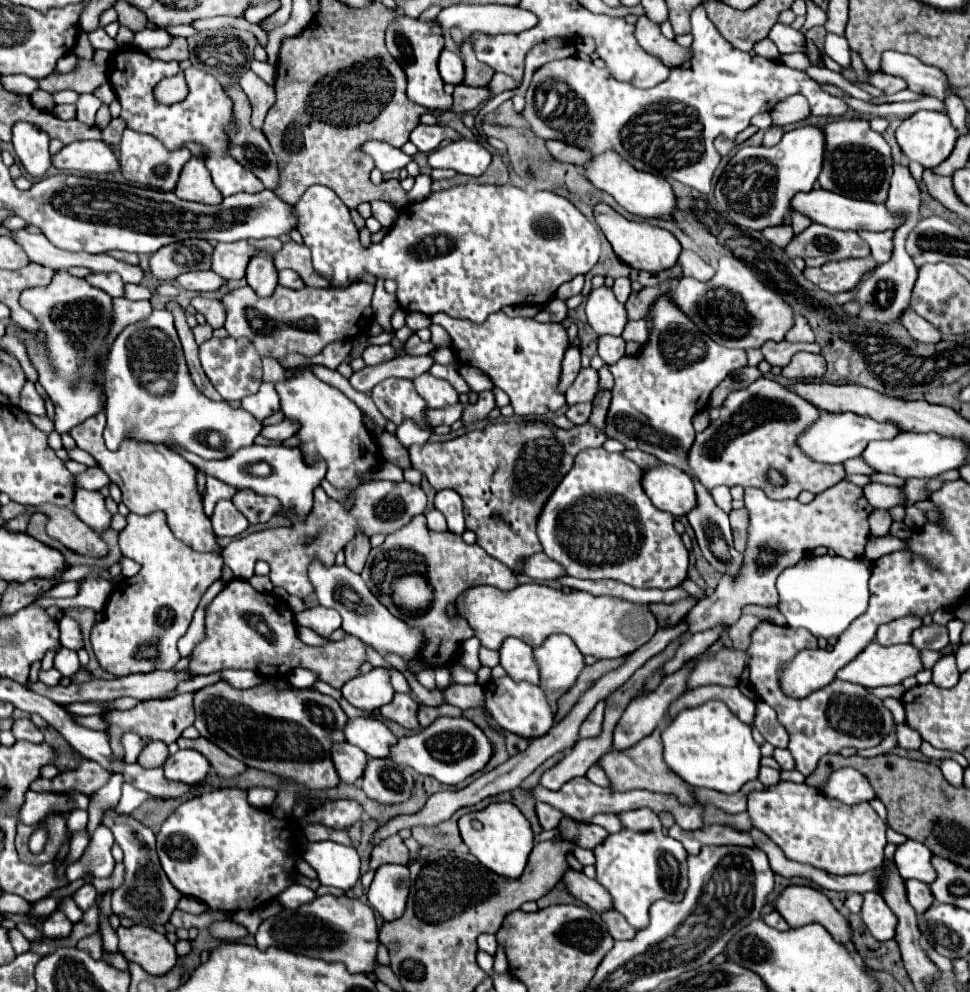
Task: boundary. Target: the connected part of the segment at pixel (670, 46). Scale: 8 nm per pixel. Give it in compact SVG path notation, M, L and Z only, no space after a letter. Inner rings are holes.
M640 17L636 23L638 43L654 57L658 57L666 67L680 67L692 59L692 49L680 47L676 41L660 37L660 31L654 31L654 23Z

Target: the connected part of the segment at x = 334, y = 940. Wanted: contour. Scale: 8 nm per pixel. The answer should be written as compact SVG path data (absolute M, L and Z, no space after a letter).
M322 895L298 909L284 909L282 913L262 921L256 931L256 947L260 951L268 947L278 947L298 955L324 959L328 963L340 961L350 973L364 975L372 973L376 967L378 945L380 939L374 911L360 899L352 899L346 895Z

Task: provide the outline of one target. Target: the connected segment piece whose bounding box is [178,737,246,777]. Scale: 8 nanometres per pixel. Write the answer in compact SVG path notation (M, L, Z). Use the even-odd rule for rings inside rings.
M180 737L178 739L178 745L180 749L196 749L200 751L212 765L212 769L220 775L220 777L234 777L234 775L240 775L246 765L238 759L232 759L228 753L224 753L218 745L214 745L212 741L204 739L204 737L198 737L198 739L186 739Z

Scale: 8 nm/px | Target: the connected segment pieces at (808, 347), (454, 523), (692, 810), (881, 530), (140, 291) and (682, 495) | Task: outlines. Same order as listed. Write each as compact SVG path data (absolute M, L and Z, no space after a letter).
M768 341L768 343L762 345L760 351L762 351L764 359L770 365L786 367L796 353L800 353L800 351L806 351L806 353L822 353L822 347L818 343L788 343L788 341L774 343L774 341Z
M452 489L438 491L436 499L434 499L434 505L436 505L438 511L444 513L444 517L448 521L448 529L452 533L462 535L466 531L464 515L462 515L462 497L458 497L456 491L452 491Z
M576 777L572 781L568 781L560 791L550 791L544 789L542 785L538 785L532 795L538 801L550 803L556 809L564 811L564 815L576 819L576 821L584 821L590 819L596 813L622 813L622 811L632 811L632 809L640 809L640 807L648 807L654 813L662 813L662 811L670 811L672 815L680 815L678 817L678 825L682 829L700 829L702 827L702 809L700 807L684 807L676 801L676 797L668 797L668 795L660 795L660 793L650 793L650 791L626 791L626 793L612 793L610 789L604 787L596 787L592 785L586 777Z
M876 509L870 515L870 535L872 537L884 537L890 533L890 525L892 525L892 515L884 509Z
M126 285L126 287L128 287L126 289L128 299L136 299L136 301L140 301L140 299L150 301L152 299L152 291L148 291L144 285Z
M654 465L652 469L642 469L642 489L644 493L650 497L650 501L654 503L654 507L658 507L660 511L668 511L674 517L682 517L686 515L690 509L696 507L696 493L694 493L694 483L692 479L680 471L678 467L670 467L670 465Z

